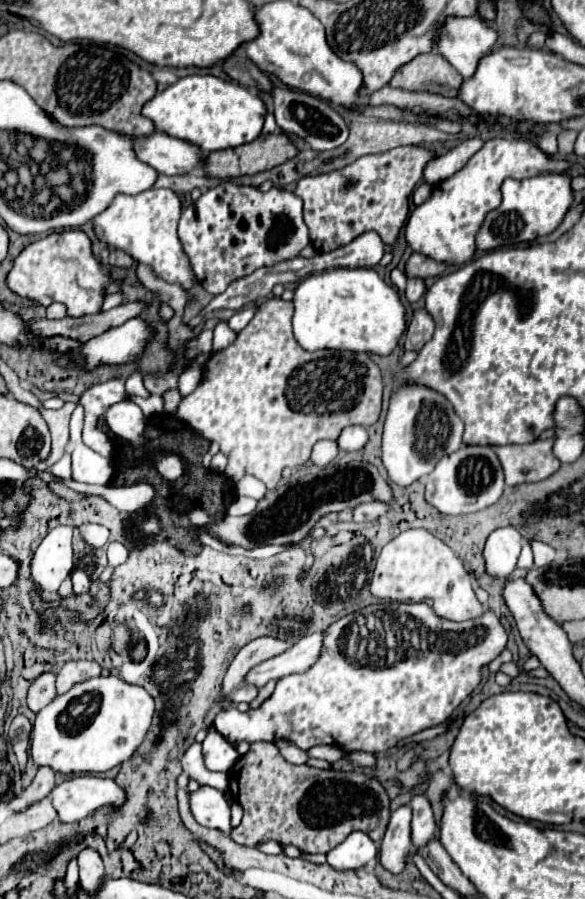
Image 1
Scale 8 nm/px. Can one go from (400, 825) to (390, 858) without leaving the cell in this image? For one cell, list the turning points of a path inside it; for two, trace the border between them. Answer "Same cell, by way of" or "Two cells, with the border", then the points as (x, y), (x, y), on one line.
Same cell, by way of (403, 843)

